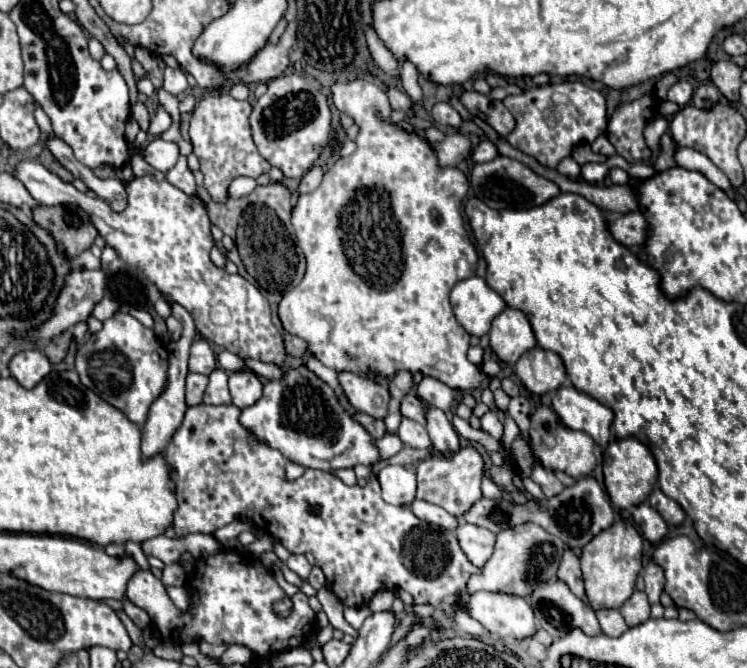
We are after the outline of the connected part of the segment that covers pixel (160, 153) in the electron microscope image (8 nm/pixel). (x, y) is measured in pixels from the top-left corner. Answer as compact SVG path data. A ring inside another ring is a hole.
M154 138L142 148L140 154L152 168L156 168L160 172L168 172L178 160L178 146L174 142Z

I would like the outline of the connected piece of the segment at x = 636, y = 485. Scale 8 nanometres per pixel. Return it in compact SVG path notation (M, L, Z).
M614 438L604 450L604 484L610 502L616 508L630 508L648 500L658 478L658 468L652 452L636 438Z

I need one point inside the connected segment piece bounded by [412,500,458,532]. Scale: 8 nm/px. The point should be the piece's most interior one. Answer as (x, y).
(432, 514)

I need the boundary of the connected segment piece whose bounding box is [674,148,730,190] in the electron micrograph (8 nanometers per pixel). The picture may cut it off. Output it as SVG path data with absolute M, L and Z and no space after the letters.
M678 148L676 154L674 154L674 160L678 166L682 168L688 168L688 170L698 170L702 172L712 184L716 184L720 190L728 190L730 188L730 182L728 178L724 176L724 172L708 158L704 156L702 152L694 150L694 148Z

